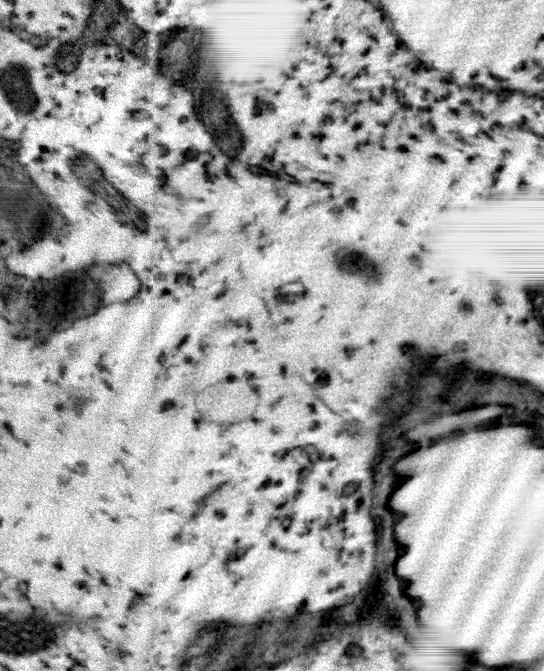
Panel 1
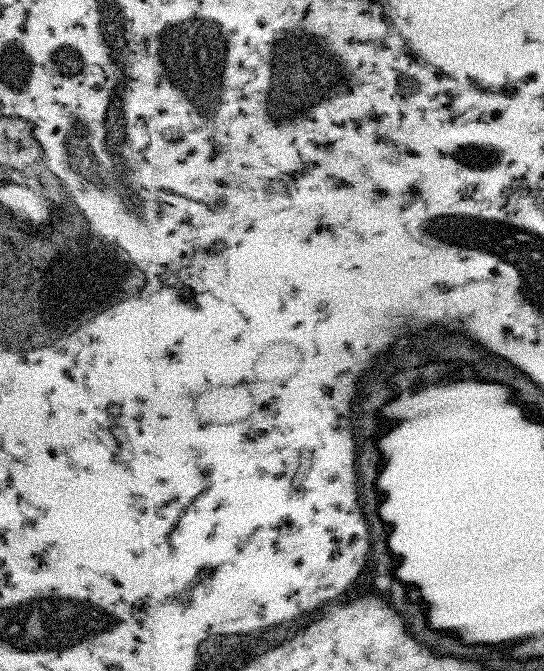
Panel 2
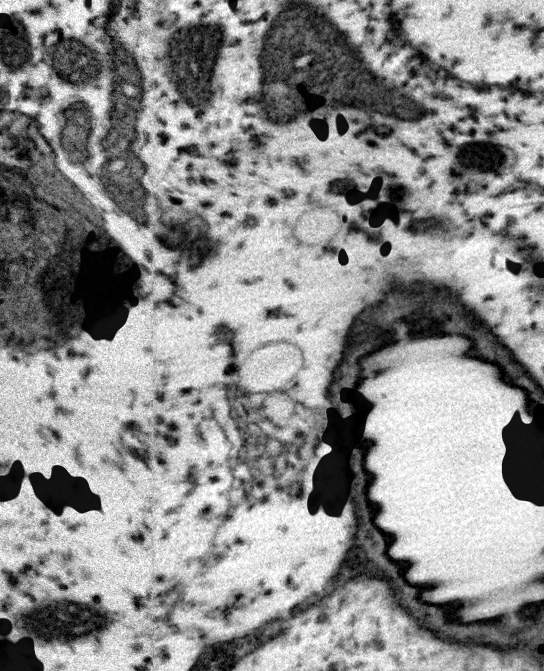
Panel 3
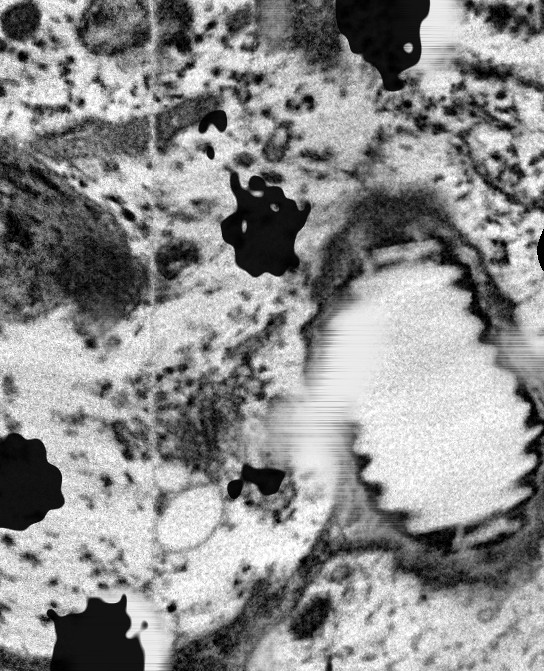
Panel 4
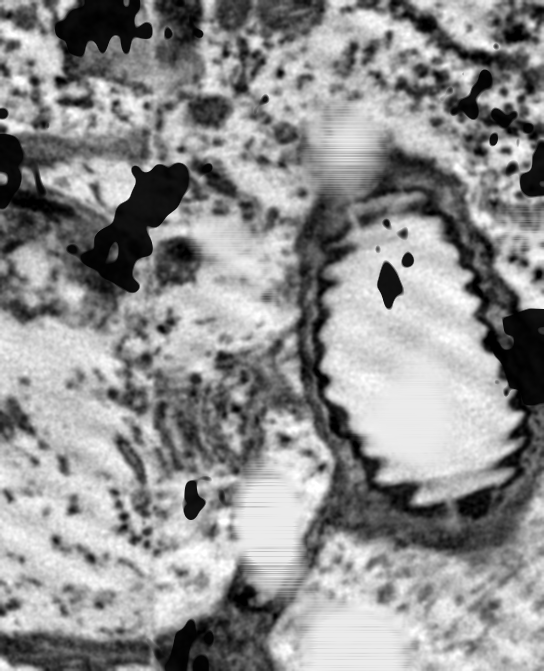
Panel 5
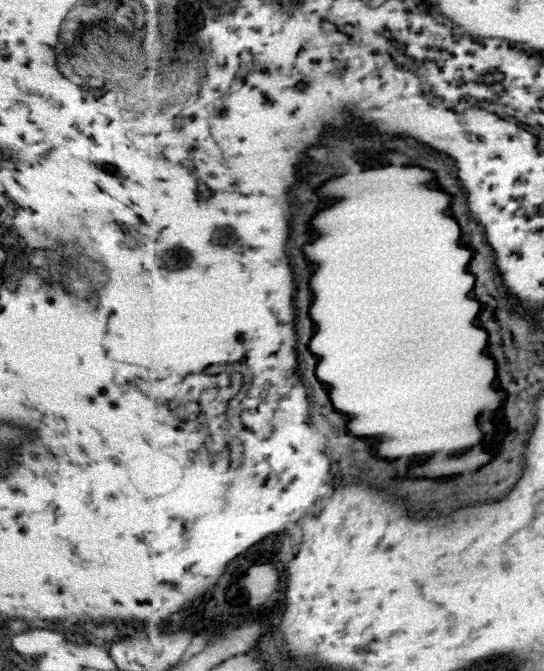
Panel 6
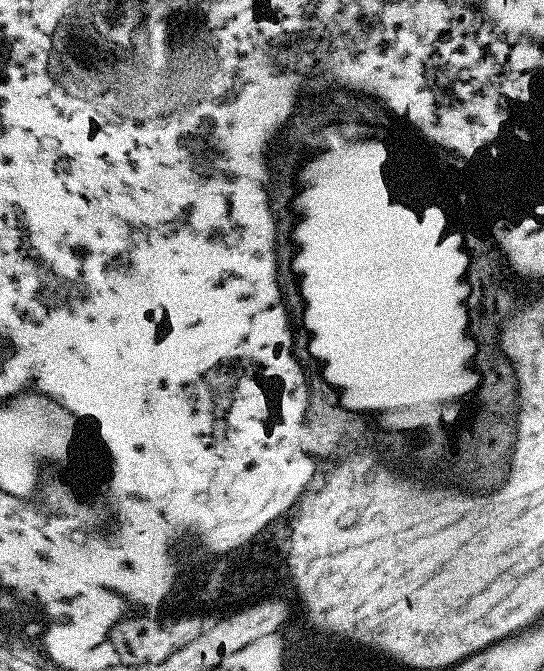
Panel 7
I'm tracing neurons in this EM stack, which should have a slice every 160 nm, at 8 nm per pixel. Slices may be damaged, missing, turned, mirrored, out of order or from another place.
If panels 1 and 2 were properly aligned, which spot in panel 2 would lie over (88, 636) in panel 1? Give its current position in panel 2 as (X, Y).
(88, 636)

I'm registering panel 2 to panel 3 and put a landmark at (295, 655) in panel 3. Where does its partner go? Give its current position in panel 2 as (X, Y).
(295, 655)

